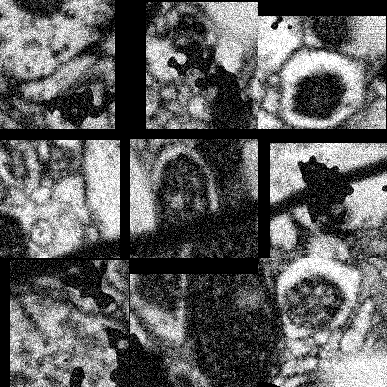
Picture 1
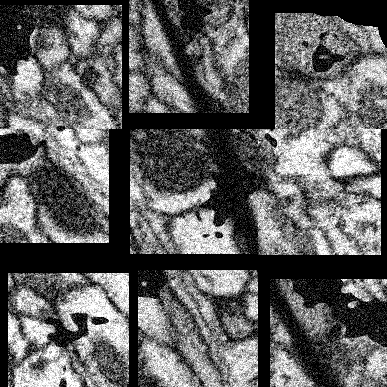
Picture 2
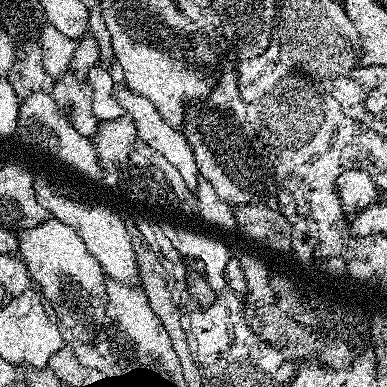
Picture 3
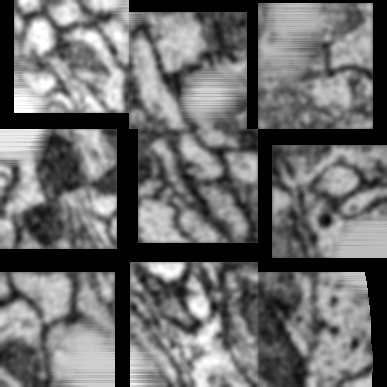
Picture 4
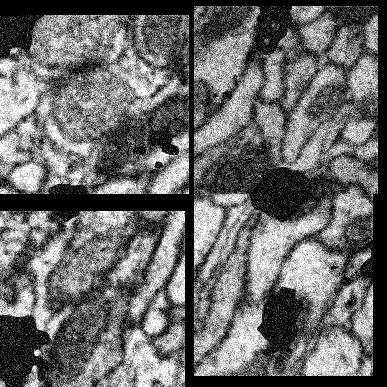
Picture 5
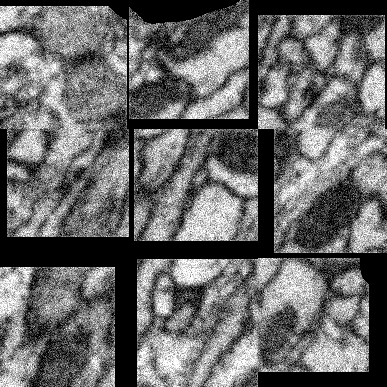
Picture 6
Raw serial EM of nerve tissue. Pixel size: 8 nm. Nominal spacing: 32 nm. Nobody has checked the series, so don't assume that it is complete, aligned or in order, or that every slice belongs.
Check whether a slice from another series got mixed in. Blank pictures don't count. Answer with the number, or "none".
1

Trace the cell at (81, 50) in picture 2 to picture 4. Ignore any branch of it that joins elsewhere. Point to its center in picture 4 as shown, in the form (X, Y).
(100, 0)

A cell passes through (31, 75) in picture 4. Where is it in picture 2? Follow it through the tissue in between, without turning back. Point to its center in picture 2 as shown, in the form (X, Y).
(23, 128)

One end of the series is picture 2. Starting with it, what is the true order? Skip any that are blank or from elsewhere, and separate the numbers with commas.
2, 6, 3, 5, 4

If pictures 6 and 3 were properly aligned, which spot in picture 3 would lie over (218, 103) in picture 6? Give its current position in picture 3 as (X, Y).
(167, 142)

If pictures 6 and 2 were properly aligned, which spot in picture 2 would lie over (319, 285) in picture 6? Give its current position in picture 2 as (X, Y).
(61, 307)

